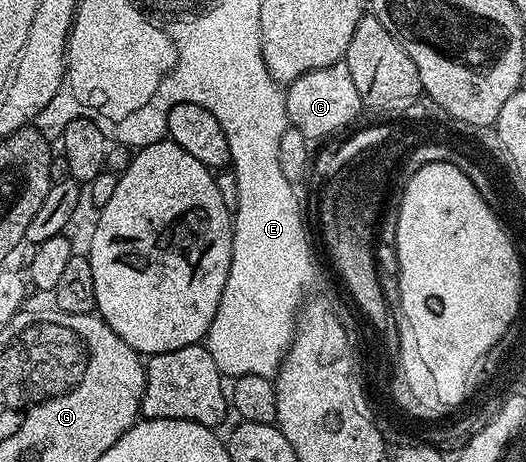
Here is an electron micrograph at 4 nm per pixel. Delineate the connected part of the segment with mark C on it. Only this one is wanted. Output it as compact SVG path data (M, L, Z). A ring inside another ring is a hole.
M345 61L305 72L292 83L286 84L285 94L288 124L298 129L308 141L337 134L342 127L349 126L358 117L359 111L364 110L357 85L353 85L353 77Z

